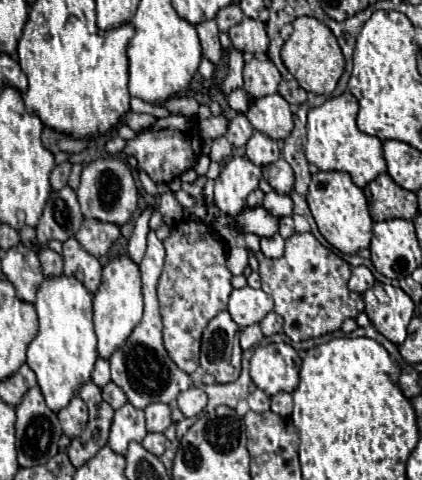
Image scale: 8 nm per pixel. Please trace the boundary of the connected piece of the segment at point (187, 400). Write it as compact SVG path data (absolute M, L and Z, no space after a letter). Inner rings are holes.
M190 387L188 391L184 391L178 397L178 409L184 413L184 417L194 417L206 407L206 401L208 401L208 397L202 389Z

